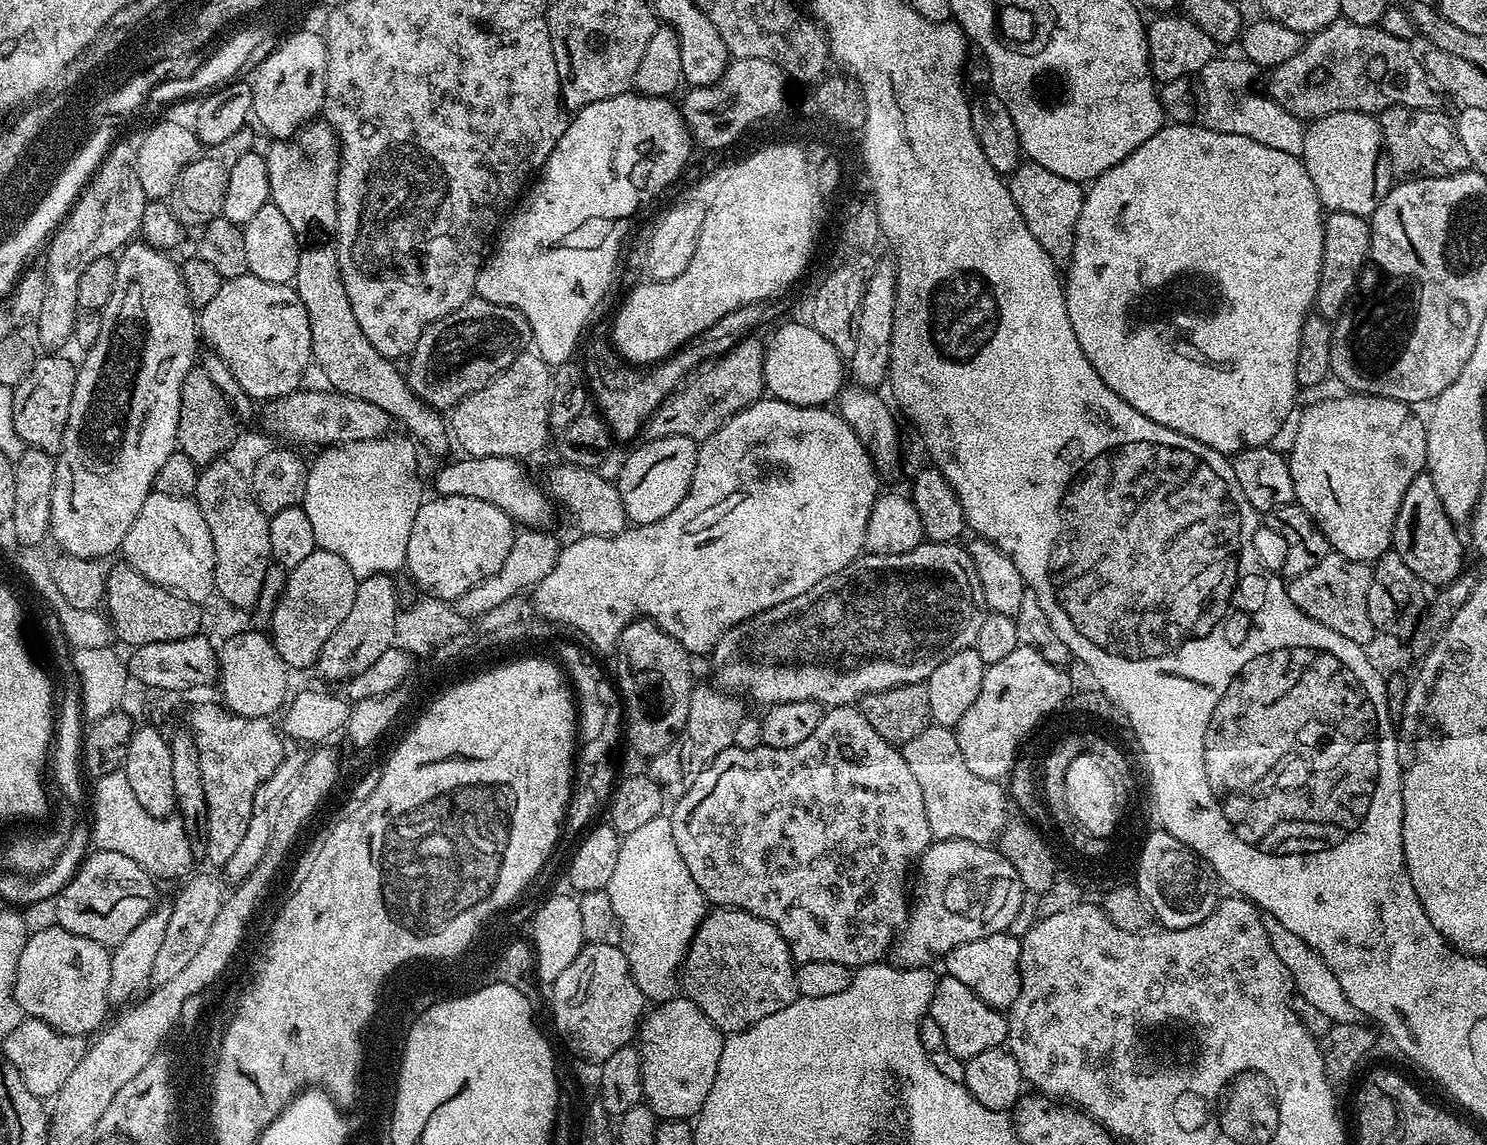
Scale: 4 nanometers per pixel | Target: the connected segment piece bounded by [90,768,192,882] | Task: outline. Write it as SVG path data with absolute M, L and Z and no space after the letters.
M123 769L99 777L95 784L94 816L90 825L93 845L99 851L124 854L162 882L176 877L183 879L191 873L192 838L179 817L156 818L148 814L138 803Z

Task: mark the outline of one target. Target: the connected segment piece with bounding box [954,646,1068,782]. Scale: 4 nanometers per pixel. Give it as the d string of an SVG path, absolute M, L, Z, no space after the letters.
M1019 646L1000 662L987 665L982 690L974 698L974 706L962 714L955 726L958 750L978 778L997 782L1011 777L1020 743L1047 717L1047 711L1064 696L1068 682L1060 672L1032 647Z

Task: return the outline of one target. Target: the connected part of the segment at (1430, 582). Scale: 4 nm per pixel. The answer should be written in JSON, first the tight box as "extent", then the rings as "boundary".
{"extent":[1403,472,1466,587],"boundary":[[[1428,472],[1418,473],[1407,488],[1406,498],[1414,501],[1413,527],[1410,550],[1404,552],[1403,558],[1410,570],[1427,587],[1444,587],[1451,584],[1462,573],[1466,549],[1461,544],[1457,532],[1452,529],[1445,506],[1436,492],[1436,486]]]}

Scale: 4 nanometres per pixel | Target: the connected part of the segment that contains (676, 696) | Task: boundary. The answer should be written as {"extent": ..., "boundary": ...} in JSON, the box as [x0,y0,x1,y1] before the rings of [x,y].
{"extent":[619,620,694,758],"boundary":[[[633,620],[628,625],[628,636],[620,637],[624,639],[624,648],[628,648],[628,660],[644,672],[644,676],[640,676],[640,680],[644,680],[644,692],[619,692],[626,717],[626,744],[645,758],[659,756],[675,744],[686,726],[694,687],[693,661],[690,653],[653,620]]]}

